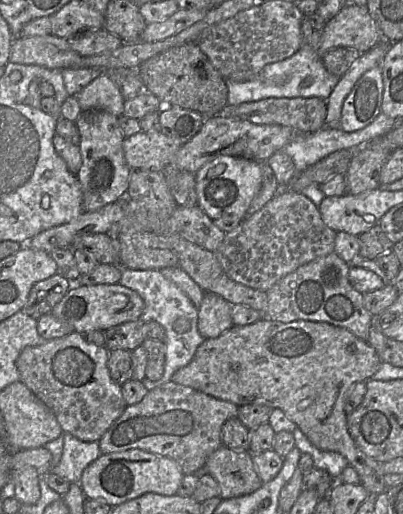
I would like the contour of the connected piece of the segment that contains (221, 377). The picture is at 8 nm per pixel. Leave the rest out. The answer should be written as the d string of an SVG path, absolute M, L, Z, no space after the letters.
M260 319L248 325L234 325L220 336L206 339L197 348L191 362L177 370L171 381L237 406L265 405L282 410L318 449L344 456L358 473L364 488L377 496L387 490L381 462L368 457L357 447L347 428L345 403L351 388L358 382L369 380L382 363L367 341L345 328L309 320L283 323Z

